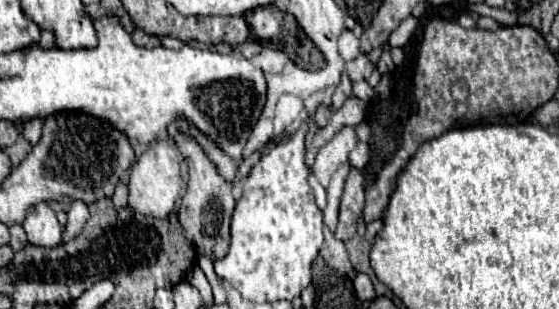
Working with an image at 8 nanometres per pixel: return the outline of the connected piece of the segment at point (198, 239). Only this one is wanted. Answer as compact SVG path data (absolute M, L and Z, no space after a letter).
M176 135L174 139L180 147L180 153L184 157L188 157L188 169L190 169L188 191L182 197L182 205L180 205L180 213L178 213L184 235L188 241L194 243L198 253L210 257L212 261L224 259L224 255L228 253L228 245L230 245L230 219L234 213L232 189L226 183L226 179L216 171L214 163L206 157L202 147L192 137Z

